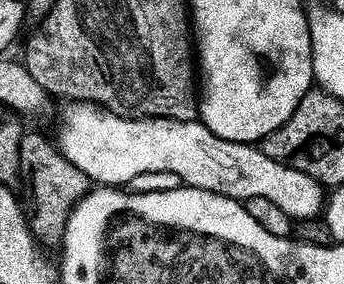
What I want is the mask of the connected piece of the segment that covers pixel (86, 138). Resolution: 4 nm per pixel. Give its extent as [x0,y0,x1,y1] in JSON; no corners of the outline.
[57,102,324,221]

